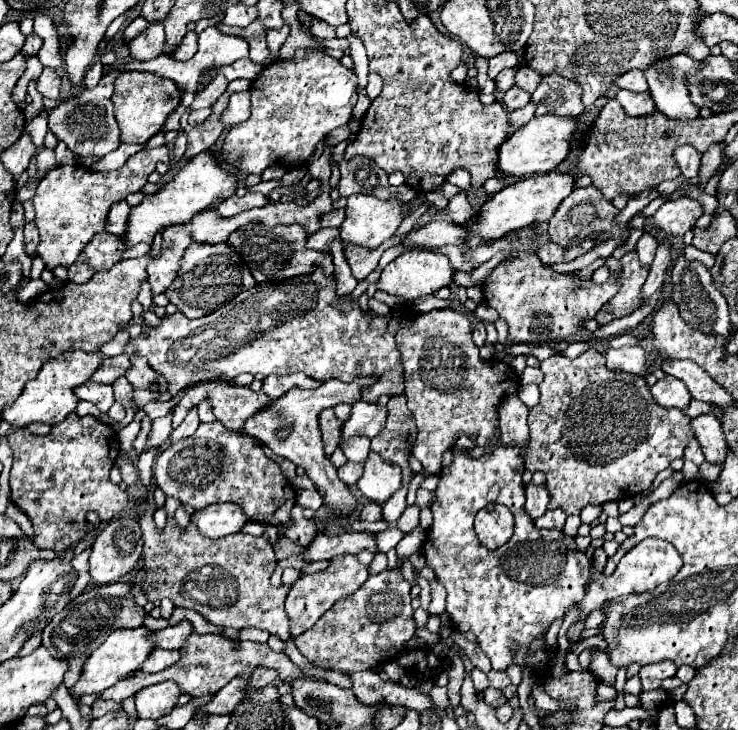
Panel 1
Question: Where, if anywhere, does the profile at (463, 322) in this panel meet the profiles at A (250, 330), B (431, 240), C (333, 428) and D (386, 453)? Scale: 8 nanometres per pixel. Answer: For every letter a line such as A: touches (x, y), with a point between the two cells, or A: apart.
A: touches (399, 352)
B: apart
C: apart
D: touches (414, 421)

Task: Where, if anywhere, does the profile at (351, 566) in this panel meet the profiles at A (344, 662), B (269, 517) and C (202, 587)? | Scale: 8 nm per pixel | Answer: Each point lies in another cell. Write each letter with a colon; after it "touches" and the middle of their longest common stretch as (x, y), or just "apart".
A: touches (332, 606)
B: apart
C: touches (286, 612)

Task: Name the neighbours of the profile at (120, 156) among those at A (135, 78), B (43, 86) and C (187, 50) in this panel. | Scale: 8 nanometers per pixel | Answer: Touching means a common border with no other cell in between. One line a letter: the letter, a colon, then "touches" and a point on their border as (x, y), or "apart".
A: touches (133, 144)
B: apart
C: apart

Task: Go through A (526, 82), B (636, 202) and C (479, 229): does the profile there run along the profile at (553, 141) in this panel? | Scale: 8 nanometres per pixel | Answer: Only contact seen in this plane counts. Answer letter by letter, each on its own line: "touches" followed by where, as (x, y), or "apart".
A: apart
B: apart
C: touches (539, 173)

